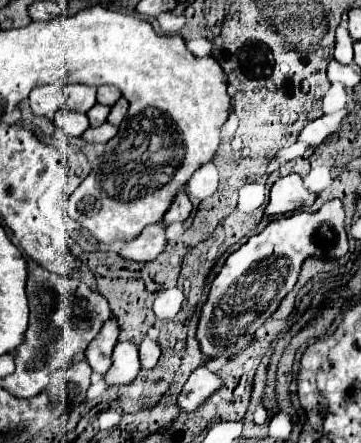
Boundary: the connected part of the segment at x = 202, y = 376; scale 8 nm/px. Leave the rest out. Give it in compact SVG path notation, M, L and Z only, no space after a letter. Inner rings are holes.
M206 366L196 368L190 374L188 382L184 384L182 392L178 394L180 412L186 412L186 414L194 412L220 384L222 384L222 380L214 372L210 372Z

